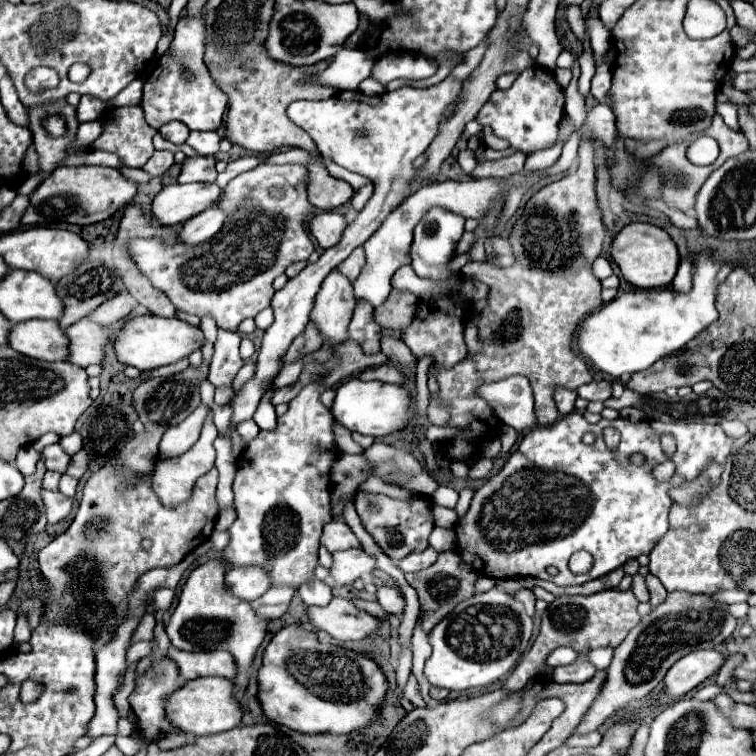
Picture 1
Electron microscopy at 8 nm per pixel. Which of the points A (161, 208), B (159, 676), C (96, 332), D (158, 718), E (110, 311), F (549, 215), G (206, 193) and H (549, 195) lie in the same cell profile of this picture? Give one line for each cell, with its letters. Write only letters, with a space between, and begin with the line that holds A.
A G
B D
C
E
F H

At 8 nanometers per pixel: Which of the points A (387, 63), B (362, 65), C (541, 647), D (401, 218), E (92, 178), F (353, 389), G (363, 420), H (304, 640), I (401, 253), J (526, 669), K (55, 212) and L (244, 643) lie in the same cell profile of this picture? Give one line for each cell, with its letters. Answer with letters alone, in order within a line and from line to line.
A
B
C J
D I
E K
F G
H
L

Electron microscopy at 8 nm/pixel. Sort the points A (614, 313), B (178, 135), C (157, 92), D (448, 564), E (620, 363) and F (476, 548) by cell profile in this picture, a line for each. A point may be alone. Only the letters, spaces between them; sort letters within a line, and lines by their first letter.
A E
B
C
D
F

